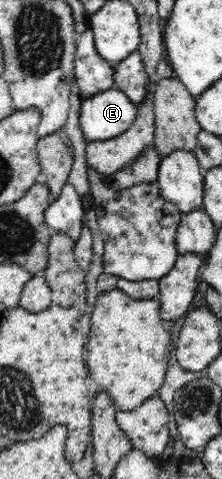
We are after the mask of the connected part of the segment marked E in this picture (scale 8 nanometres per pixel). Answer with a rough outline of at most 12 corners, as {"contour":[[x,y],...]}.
{"contour":[[123,91],[82,99],[89,140],[118,137],[141,110]]}

